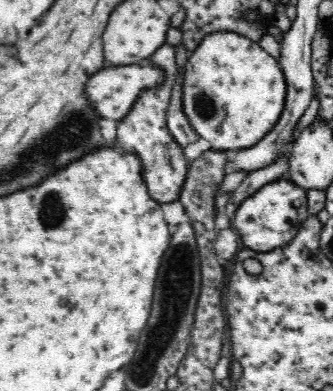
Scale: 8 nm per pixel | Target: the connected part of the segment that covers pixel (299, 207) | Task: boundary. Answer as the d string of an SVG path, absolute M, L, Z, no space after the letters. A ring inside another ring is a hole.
M282 180L262 186L239 203L230 227L238 235L243 249L269 252L287 244L309 216L306 190L290 180Z

